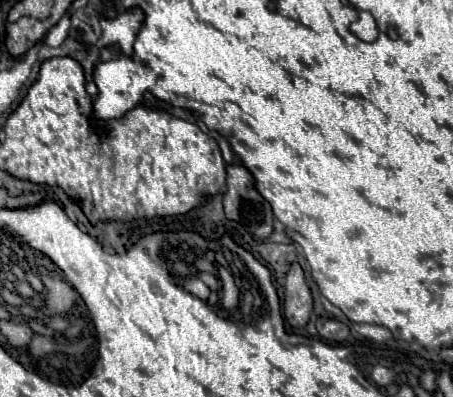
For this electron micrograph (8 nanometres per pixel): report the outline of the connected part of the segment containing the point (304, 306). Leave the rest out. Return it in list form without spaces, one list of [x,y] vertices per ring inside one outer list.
[[[299,262],[291,264],[285,282],[285,316],[291,326],[305,328],[313,314],[313,296]]]

